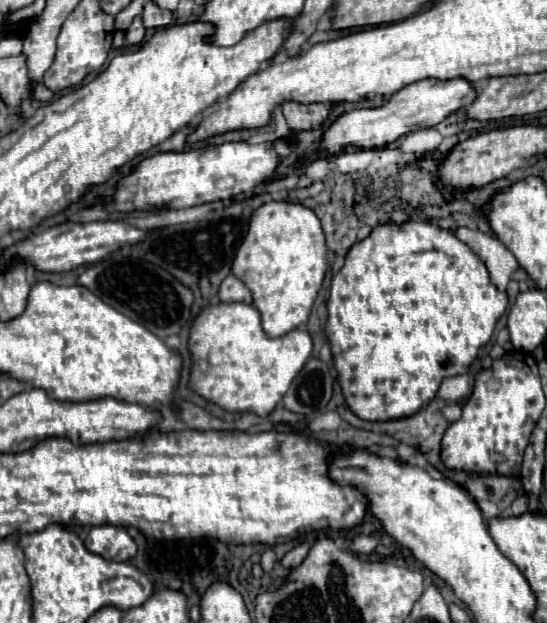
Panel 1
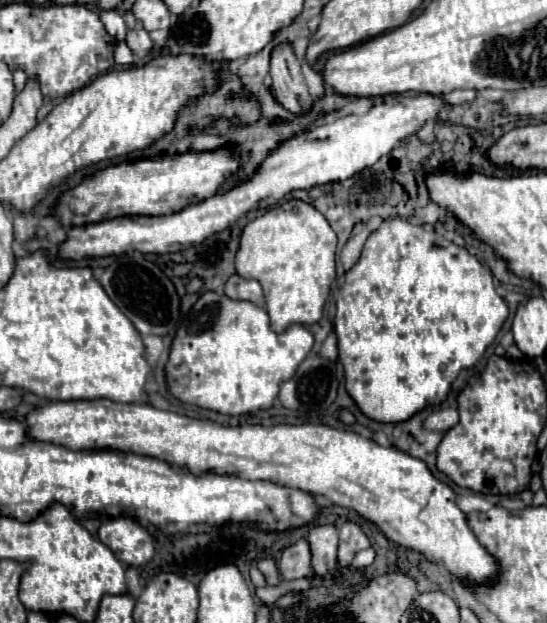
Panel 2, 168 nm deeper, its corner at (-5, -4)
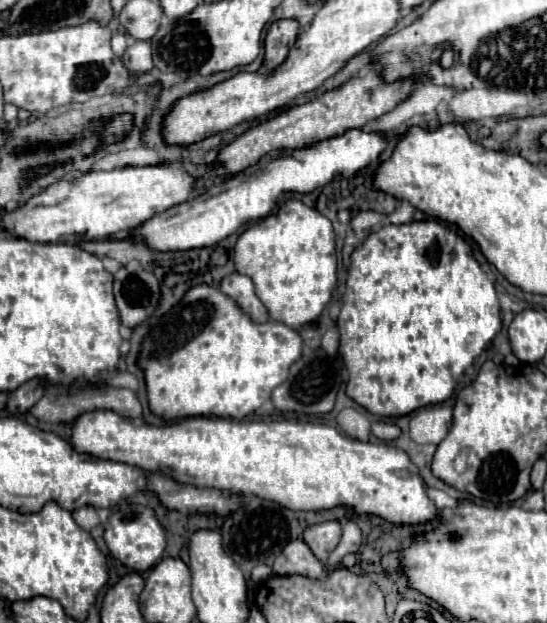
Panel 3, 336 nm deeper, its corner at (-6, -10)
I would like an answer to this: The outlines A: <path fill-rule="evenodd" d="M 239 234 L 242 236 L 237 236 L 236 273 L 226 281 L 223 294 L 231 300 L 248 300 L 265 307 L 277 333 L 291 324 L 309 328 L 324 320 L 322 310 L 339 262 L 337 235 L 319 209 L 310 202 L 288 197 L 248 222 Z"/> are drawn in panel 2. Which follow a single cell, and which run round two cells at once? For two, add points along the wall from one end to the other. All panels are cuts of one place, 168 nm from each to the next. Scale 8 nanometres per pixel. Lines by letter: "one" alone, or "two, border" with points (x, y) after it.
A: two, border (236, 273), (255, 279), (259, 283), (265, 306)

